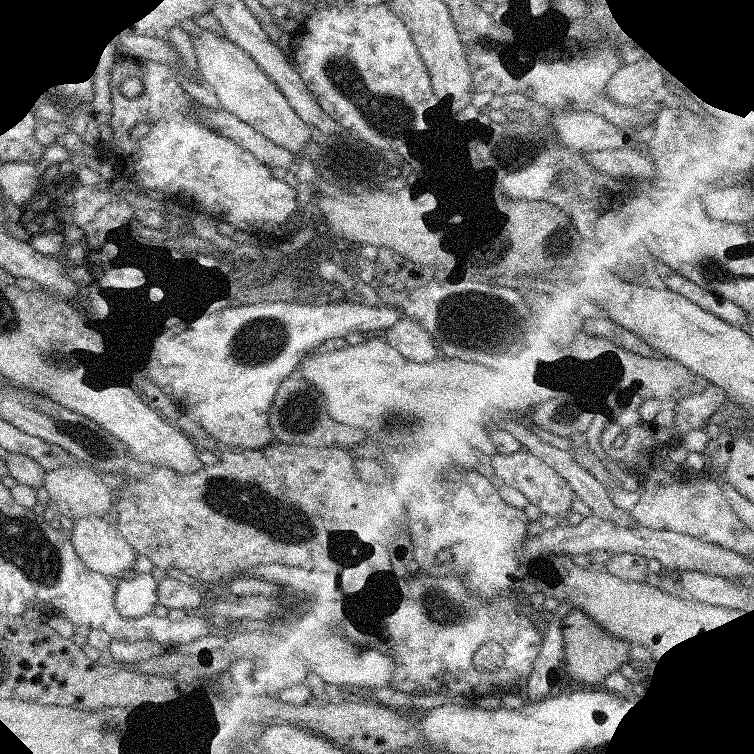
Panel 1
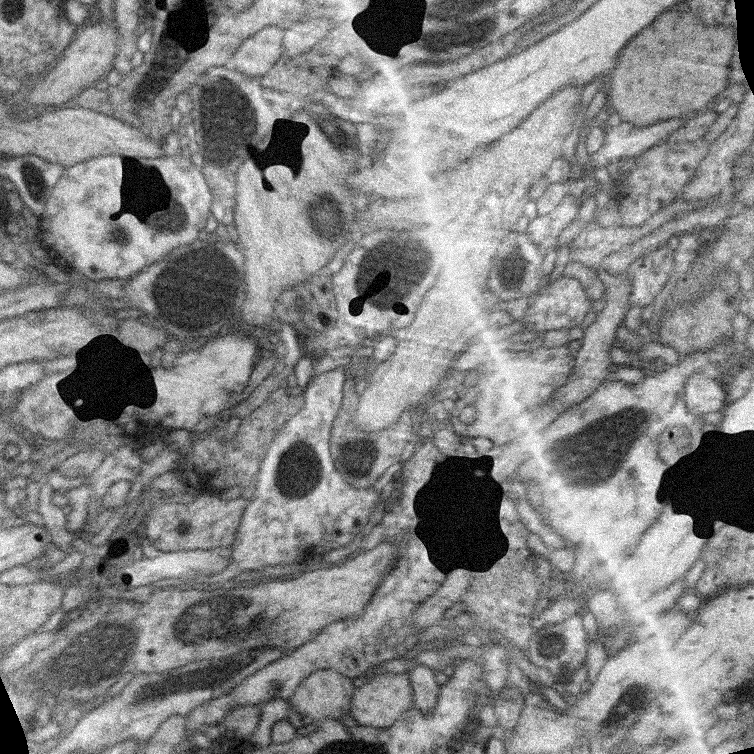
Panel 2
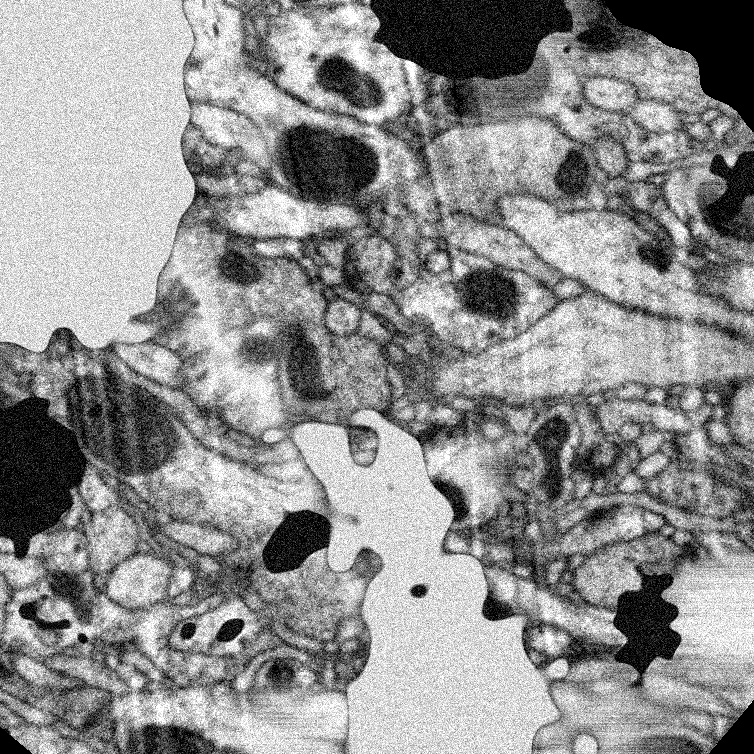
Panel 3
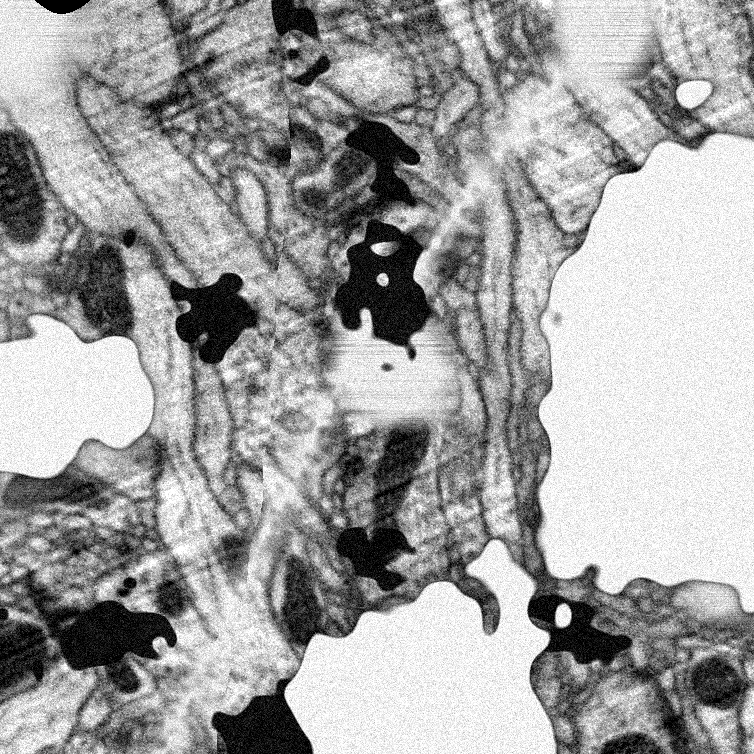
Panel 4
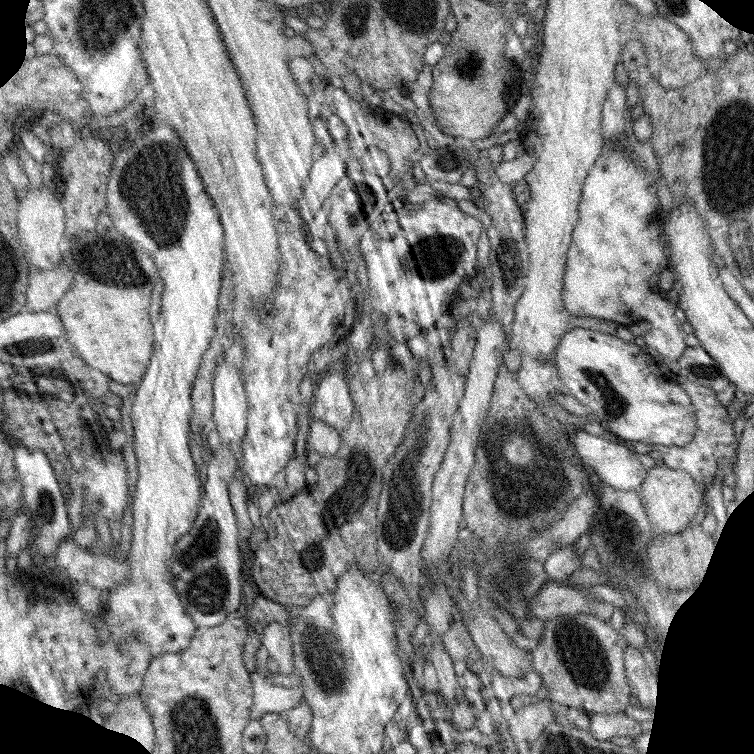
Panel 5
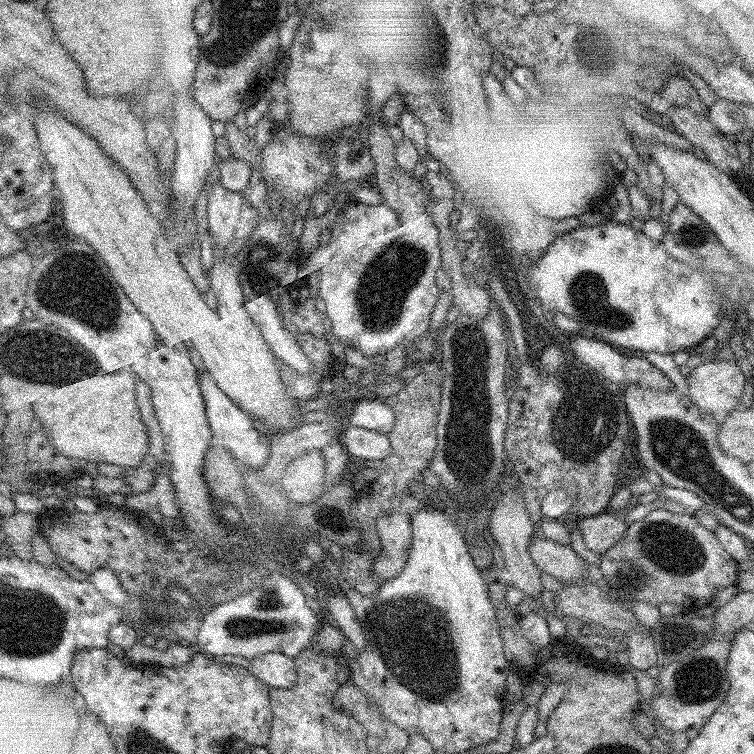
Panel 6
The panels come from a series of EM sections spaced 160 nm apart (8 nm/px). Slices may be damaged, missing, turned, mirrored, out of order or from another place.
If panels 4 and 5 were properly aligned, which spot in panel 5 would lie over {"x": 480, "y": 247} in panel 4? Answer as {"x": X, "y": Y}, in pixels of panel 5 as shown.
{"x": 495, "y": 294}

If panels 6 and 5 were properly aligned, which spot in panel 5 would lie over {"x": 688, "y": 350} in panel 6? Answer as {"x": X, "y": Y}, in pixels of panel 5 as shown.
{"x": 664, "y": 448}

